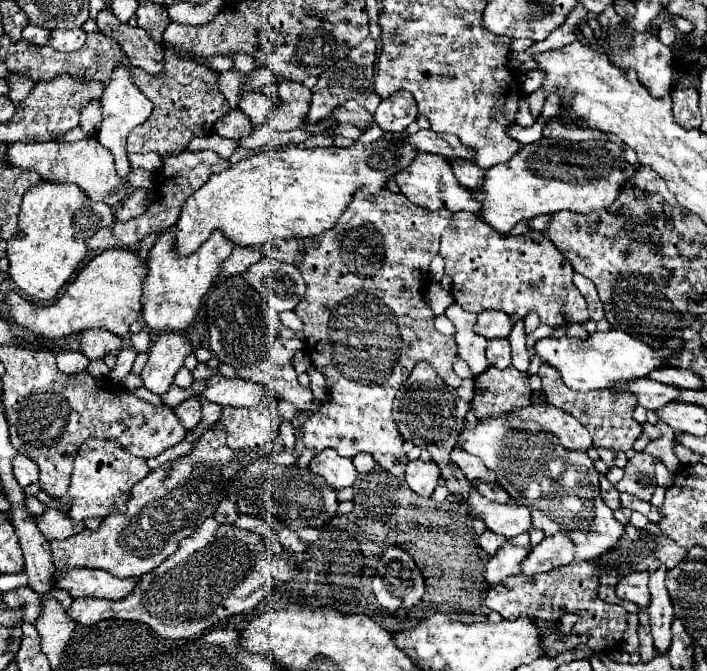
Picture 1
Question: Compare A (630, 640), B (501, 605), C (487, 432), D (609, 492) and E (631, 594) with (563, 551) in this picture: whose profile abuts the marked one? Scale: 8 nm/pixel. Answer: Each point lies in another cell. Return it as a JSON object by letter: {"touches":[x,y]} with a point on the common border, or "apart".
{"A":"apart","B":{"touches":[546,571]},"C":{"touches":[565,537]},"D":"apart","E":"apart"}

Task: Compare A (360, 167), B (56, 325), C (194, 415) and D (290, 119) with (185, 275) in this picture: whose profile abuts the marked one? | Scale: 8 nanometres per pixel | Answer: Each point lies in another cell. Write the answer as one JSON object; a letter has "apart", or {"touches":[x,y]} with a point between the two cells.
{"A":{"touches":[200,245]},"B":{"touches":[141,289]},"C":"apart","D":"apart"}

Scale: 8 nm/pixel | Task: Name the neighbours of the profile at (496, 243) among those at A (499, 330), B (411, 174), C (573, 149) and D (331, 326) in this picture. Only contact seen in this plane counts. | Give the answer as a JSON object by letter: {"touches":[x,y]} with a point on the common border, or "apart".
{"A":{"touches":[498,310]},"B":{"touches":[467,211]},"C":{"touches":[492,227]},"D":{"touches":[443,233]}}

